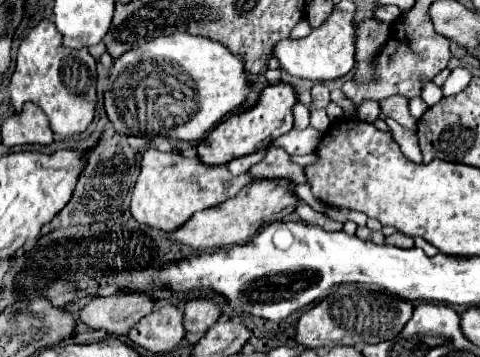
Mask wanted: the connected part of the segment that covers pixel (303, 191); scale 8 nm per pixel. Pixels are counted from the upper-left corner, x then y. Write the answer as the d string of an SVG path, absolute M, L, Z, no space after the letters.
M298 184L298 186L296 186L296 192L298 192L298 196L300 196L310 208L314 208L316 212L324 212L324 210L326 210L326 206L320 204L320 200L316 200L316 198L312 196L308 184Z

